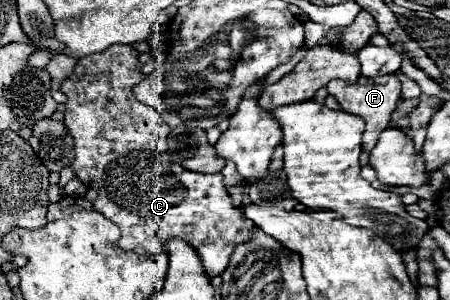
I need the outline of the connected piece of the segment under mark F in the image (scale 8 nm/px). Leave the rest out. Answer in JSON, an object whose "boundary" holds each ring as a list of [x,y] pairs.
{"boundary":[[[385,74],[385,76],[375,76],[375,78],[365,78],[359,76],[357,82],[345,82],[345,80],[331,80],[327,84],[327,92],[335,96],[341,104],[343,110],[357,114],[365,120],[365,132],[363,132],[363,150],[371,150],[377,144],[377,136],[387,128],[389,116],[395,110],[401,94],[401,82],[397,74]]]}

